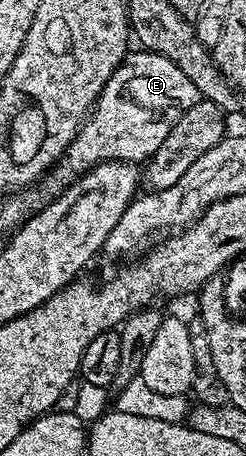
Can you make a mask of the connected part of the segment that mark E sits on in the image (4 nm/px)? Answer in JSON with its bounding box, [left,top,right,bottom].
[45,52,201,195]

